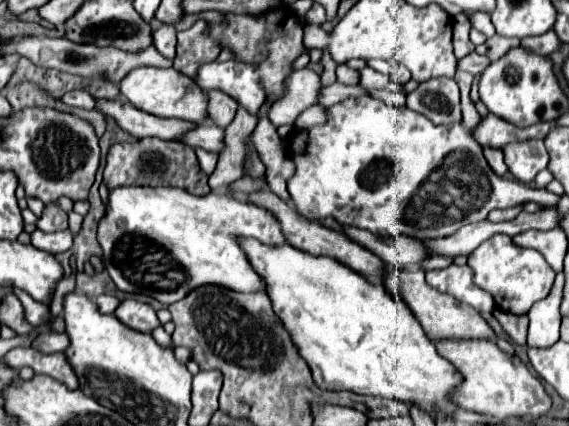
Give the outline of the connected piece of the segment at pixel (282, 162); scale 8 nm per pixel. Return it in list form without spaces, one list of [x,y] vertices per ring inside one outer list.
[[[260,118],[254,130],[252,140],[256,142],[256,150],[260,160],[266,166],[266,184],[274,194],[282,196],[290,202],[286,180],[294,174],[294,164],[282,146],[282,138],[276,134],[276,128],[268,118]]]

